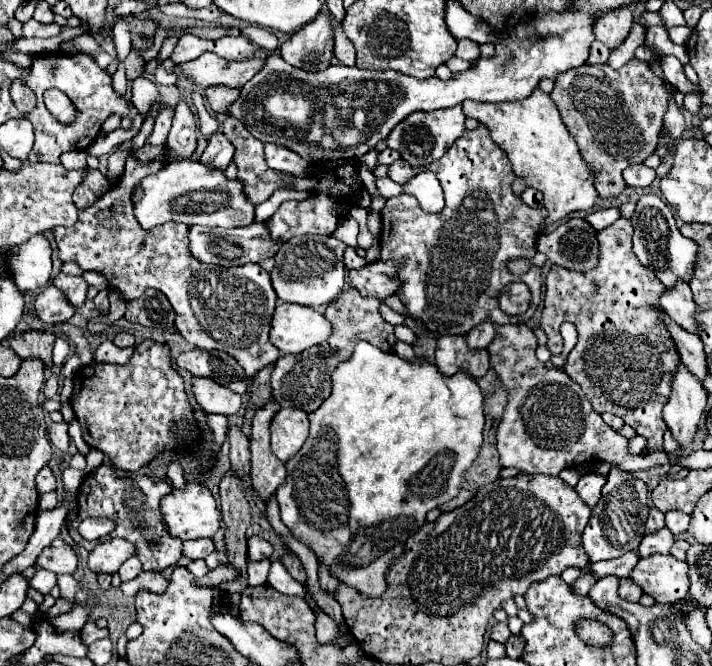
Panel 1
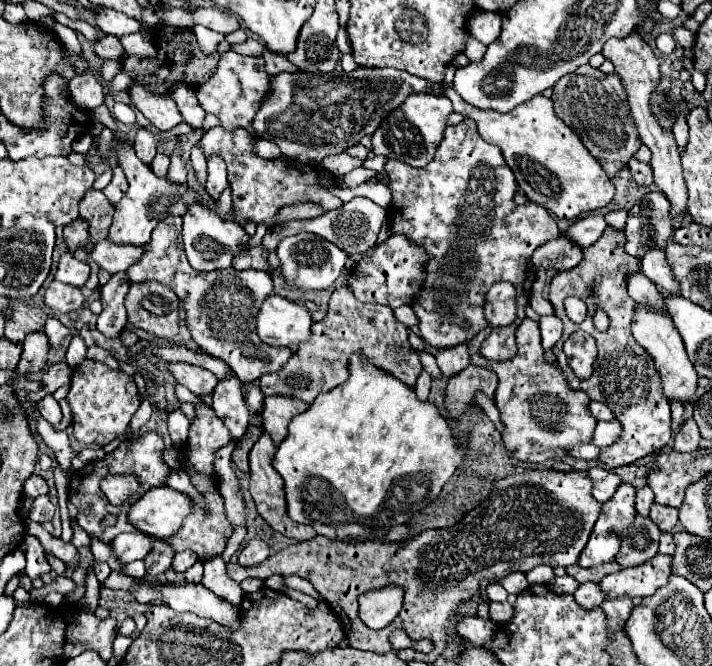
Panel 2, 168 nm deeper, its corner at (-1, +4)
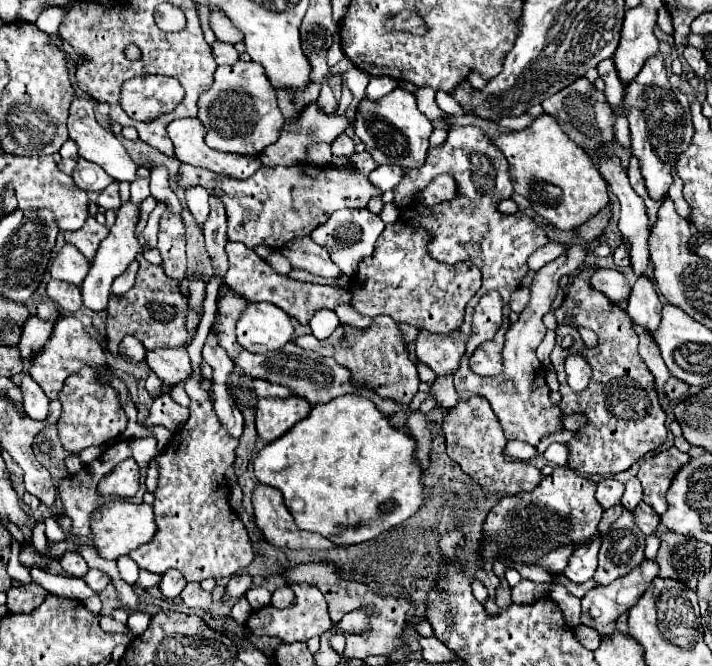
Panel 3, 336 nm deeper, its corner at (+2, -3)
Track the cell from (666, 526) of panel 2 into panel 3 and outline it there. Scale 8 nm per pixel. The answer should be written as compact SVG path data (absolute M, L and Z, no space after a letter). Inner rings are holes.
M639 503L631 513L633 513L633 517L635 517L637 527L639 527L639 529L641 529L641 533L645 533L645 535L655 533L657 525L661 523L659 515L657 515L649 505L645 505L645 503Z

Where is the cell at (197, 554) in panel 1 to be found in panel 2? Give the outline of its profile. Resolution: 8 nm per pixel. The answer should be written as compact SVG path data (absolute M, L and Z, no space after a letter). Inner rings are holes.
M184 550L184 552L178 552L174 556L174 562L172 562L172 568L176 572L184 572L186 568L190 568L194 562L198 560L198 556L192 552L192 550Z

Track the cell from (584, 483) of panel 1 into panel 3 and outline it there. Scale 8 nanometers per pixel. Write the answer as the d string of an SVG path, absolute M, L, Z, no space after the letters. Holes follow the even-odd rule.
M601 479L597 483L597 501L603 509L609 509L613 505L619 505L623 495L623 483L617 479Z

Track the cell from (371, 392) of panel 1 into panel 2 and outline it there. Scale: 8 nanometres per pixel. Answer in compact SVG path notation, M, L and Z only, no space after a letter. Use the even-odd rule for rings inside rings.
M354 352L348 360L348 380L336 388L332 388L330 392L320 394L312 406L294 416L288 428L288 436L284 438L284 442L278 446L276 456L274 456L274 470L282 476L282 480L286 482L284 492L286 492L286 504L288 504L288 516L294 522L300 524L308 524L312 526L320 536L326 536L330 540L356 540L356 538L364 538L364 540L374 540L374 542L382 542L384 536L388 534L388 530L392 526L404 524L406 520L410 520L416 512L420 512L426 504L430 504L442 490L442 486L450 480L450 476L456 472L456 468L462 464L464 460L464 452L468 450L468 442L460 442L460 436L454 434L452 428L452 420L444 418L440 408L430 402L430 400L420 400L416 396L416 388L404 384L402 380L396 380L390 372L378 368L376 364L372 364L370 358L366 358L360 352Z

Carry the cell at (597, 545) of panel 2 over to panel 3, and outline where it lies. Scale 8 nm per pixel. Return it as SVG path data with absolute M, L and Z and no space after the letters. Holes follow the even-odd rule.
M593 541L593 543L585 543L583 547L579 547L571 557L569 563L563 571L563 575L573 581L573 583L583 583L587 579L593 577L593 571L597 569L597 551L599 551L599 543L601 541Z

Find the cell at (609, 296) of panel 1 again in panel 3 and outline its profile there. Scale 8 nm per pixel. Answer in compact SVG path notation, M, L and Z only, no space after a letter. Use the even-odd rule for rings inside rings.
M595 267L581 271L573 283L569 285L569 293L563 299L561 307L555 311L557 317L557 345L551 351L551 363L557 371L559 379L559 393L561 393L561 405L559 409L565 415L571 413L583 413L587 417L587 423L581 431L575 433L575 437L567 443L569 449L569 461L567 467L587 473L587 475L617 475L625 469L629 469L639 457L645 453L661 447L667 437L665 429L665 413L659 405L657 391L655 391L655 379L643 359L637 353L637 335L631 329L631 319L625 311L621 311L615 303L611 303L603 293L591 289L589 277L595 273ZM567 317L573 317L573 325L569 327ZM579 327L593 329L599 337L599 345L595 349L587 349L577 333ZM569 333L573 337L571 349L561 349L563 335ZM571 353L581 353L587 363L593 369L591 381L587 389L583 389L577 397L577 393L571 391L565 377L565 359Z

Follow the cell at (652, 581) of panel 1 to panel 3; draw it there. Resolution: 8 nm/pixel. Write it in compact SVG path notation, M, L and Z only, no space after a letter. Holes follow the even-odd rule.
M645 559L639 567L635 567L629 575L615 579L609 585L603 587L593 587L583 599L581 599L581 623L595 629L601 637L611 637L615 631L615 621L619 619L619 615L623 615L629 607L633 607L633 603L637 603L637 599L641 597L641 593L645 593L645 587L649 587L649 583L653 581L653 577L657 575L659 567L655 561Z

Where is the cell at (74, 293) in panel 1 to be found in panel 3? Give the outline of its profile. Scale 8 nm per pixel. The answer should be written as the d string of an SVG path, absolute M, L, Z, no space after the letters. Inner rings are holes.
M69 243L61 247L51 263L51 277L59 281L67 281L73 285L81 285L89 271L89 261L81 251Z

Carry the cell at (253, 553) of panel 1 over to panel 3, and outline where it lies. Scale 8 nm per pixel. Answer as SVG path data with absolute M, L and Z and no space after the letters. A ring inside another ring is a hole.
M245 573L245 575L233 575L231 581L227 583L225 587L225 593L223 593L223 599L221 601L229 601L229 599L239 599L245 595L245 591L251 587L251 577Z

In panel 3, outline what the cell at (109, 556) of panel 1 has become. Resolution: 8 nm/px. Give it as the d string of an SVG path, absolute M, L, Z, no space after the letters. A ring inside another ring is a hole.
M211 277L203 301L201 325L195 339L187 347L191 357L191 375L185 381L185 391L191 399L191 417L183 425L183 429L171 437L167 449L155 457L155 463L159 467L159 483L153 503L157 531L149 543L129 553L141 569L157 575L163 575L169 569L177 569L183 573L185 581L197 583L201 583L203 579L221 581L225 577L237 575L239 571L247 569L255 559L255 553L249 547L249 539L245 537L245 527L241 527L241 521L227 501L229 491L225 481L225 469L233 465L235 447L239 441L221 427L207 391L201 389L201 347L215 317L217 287L217 279Z

